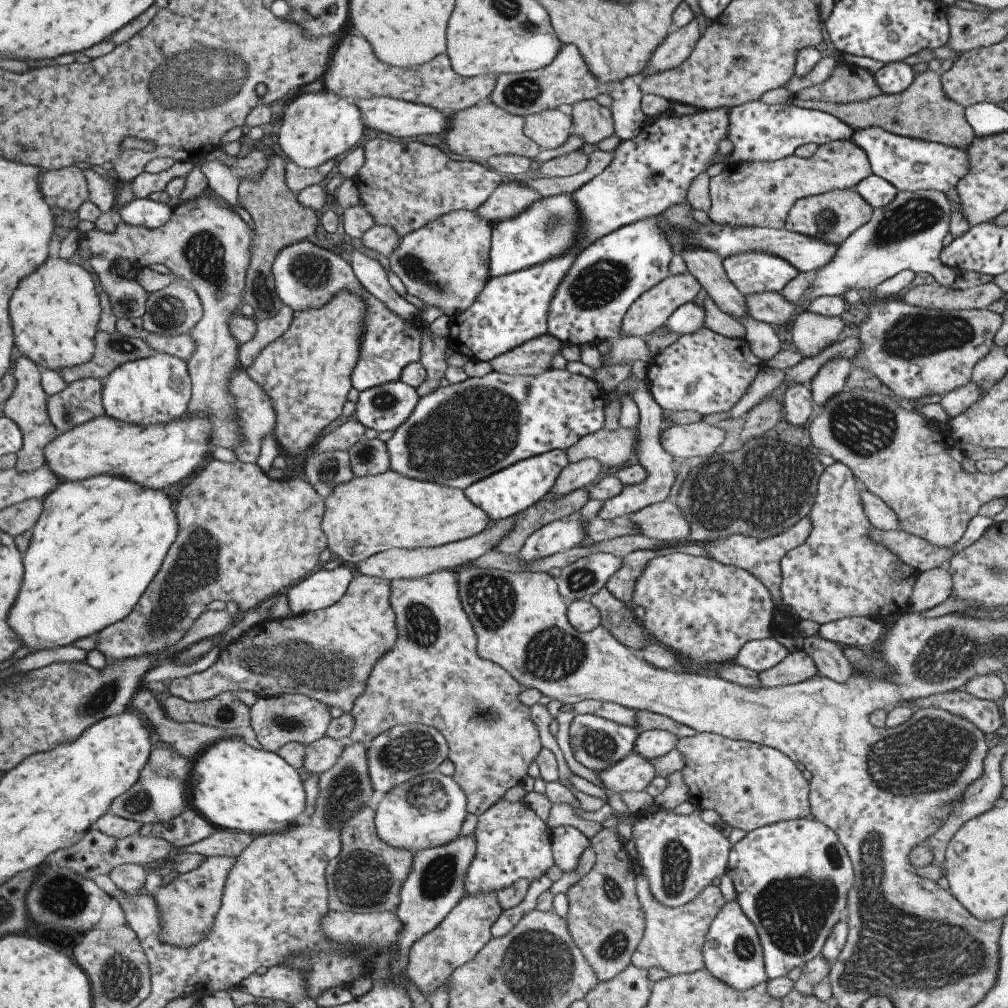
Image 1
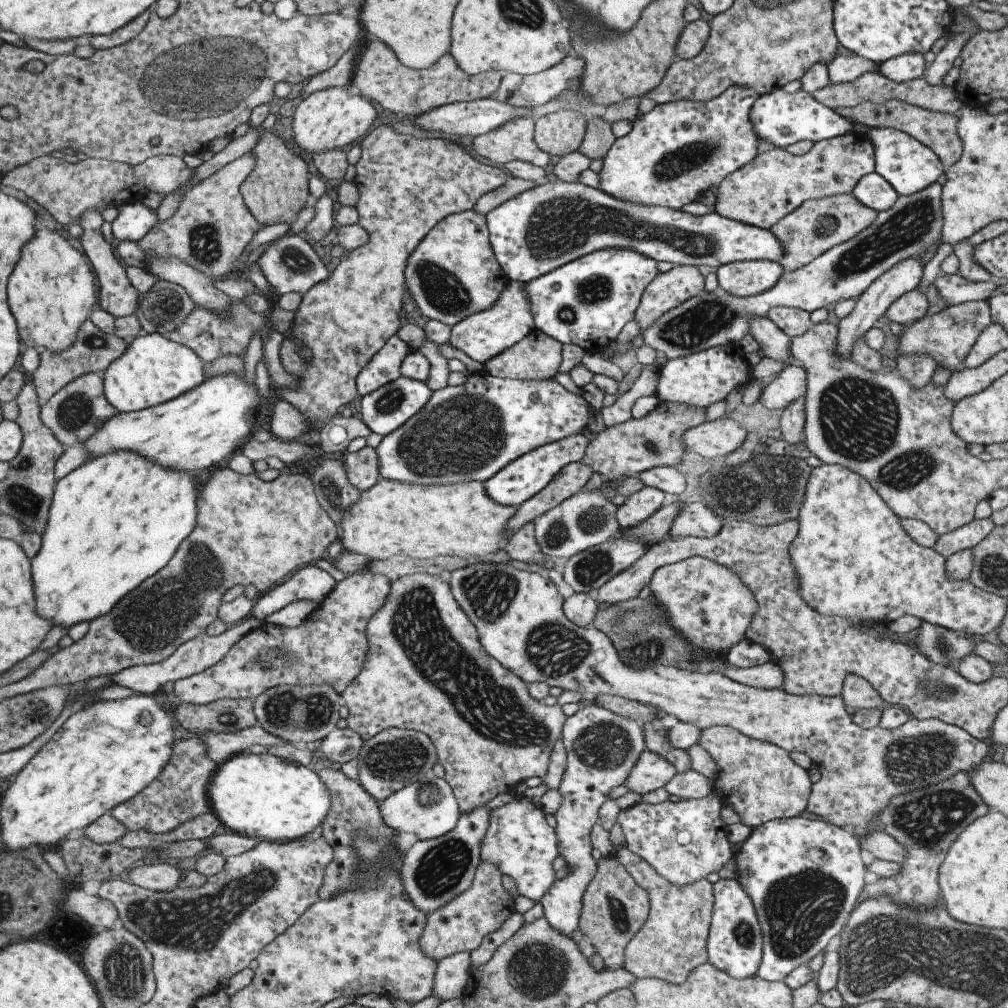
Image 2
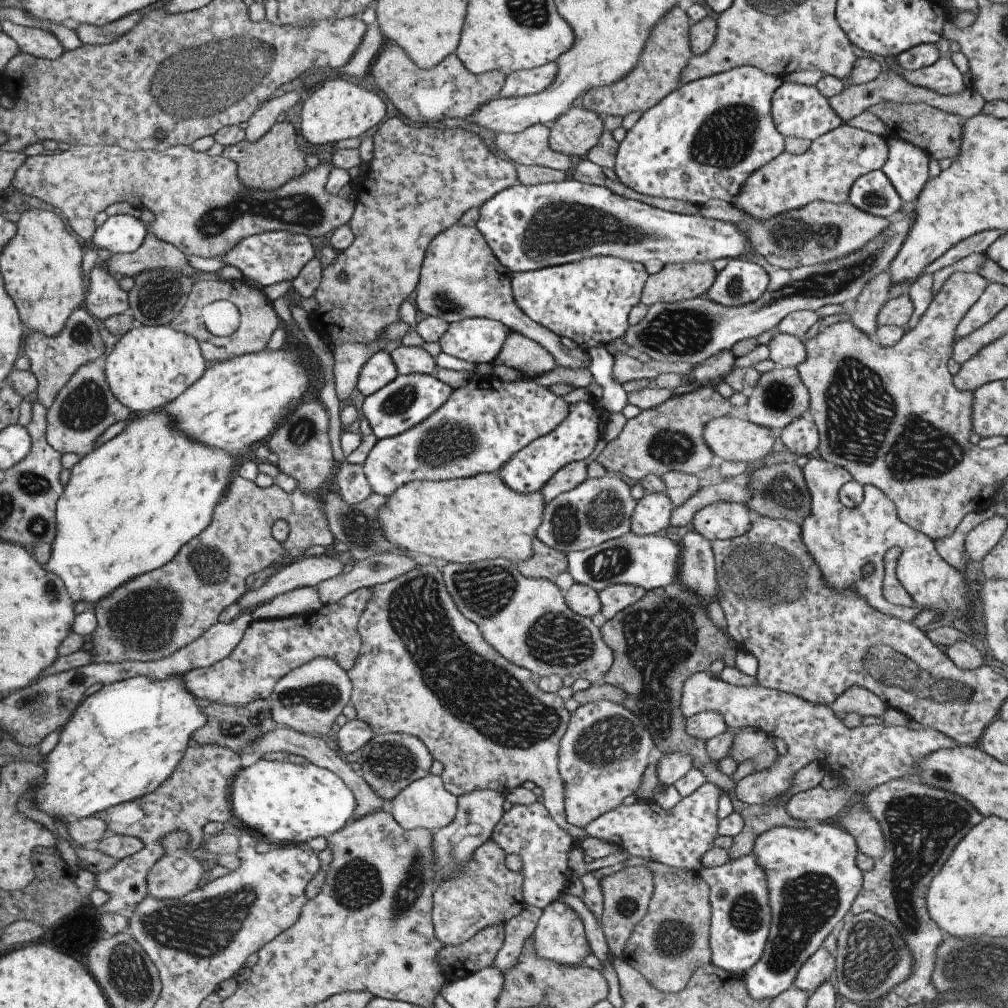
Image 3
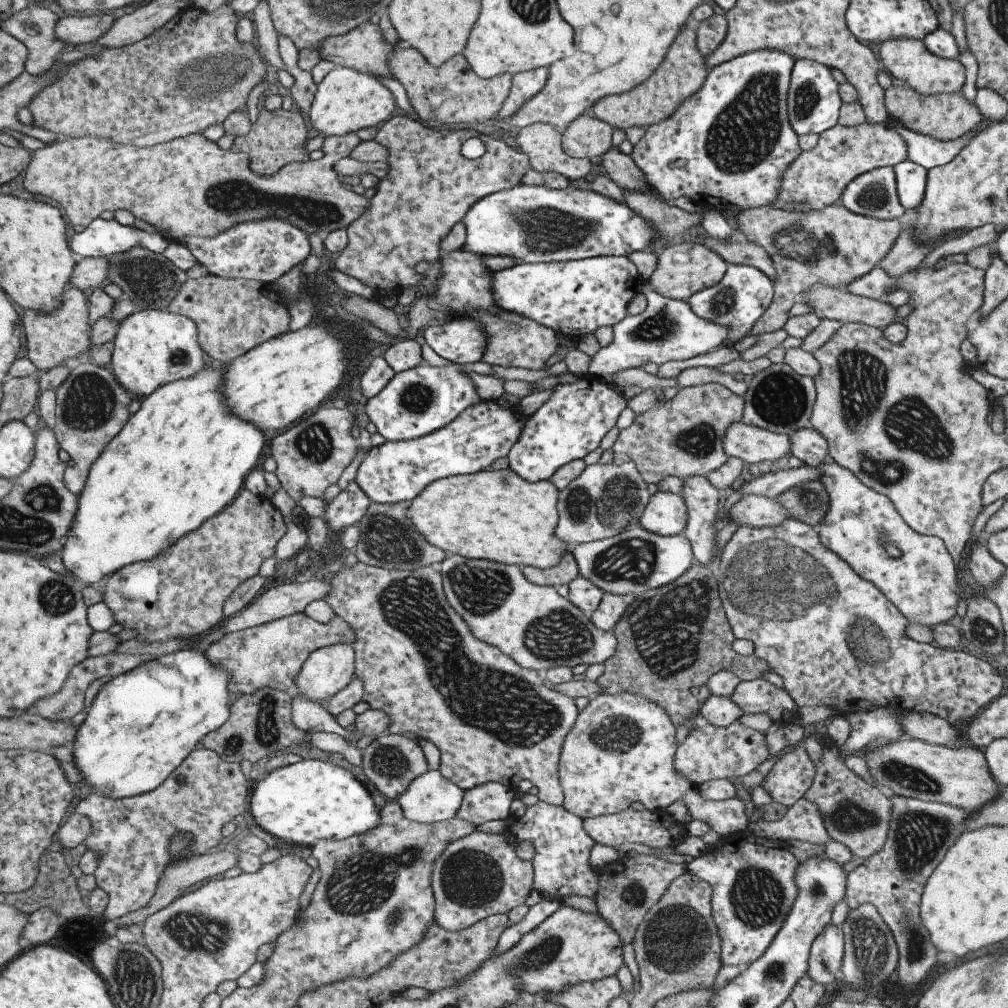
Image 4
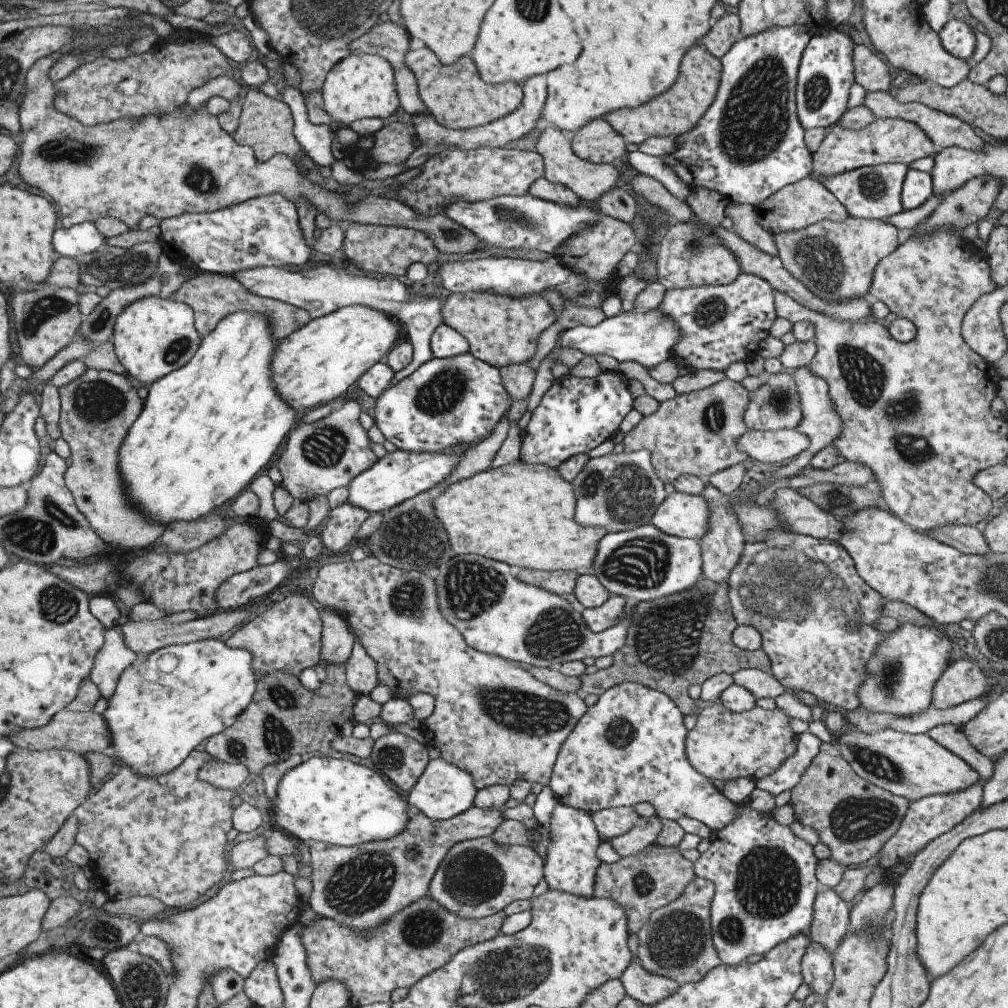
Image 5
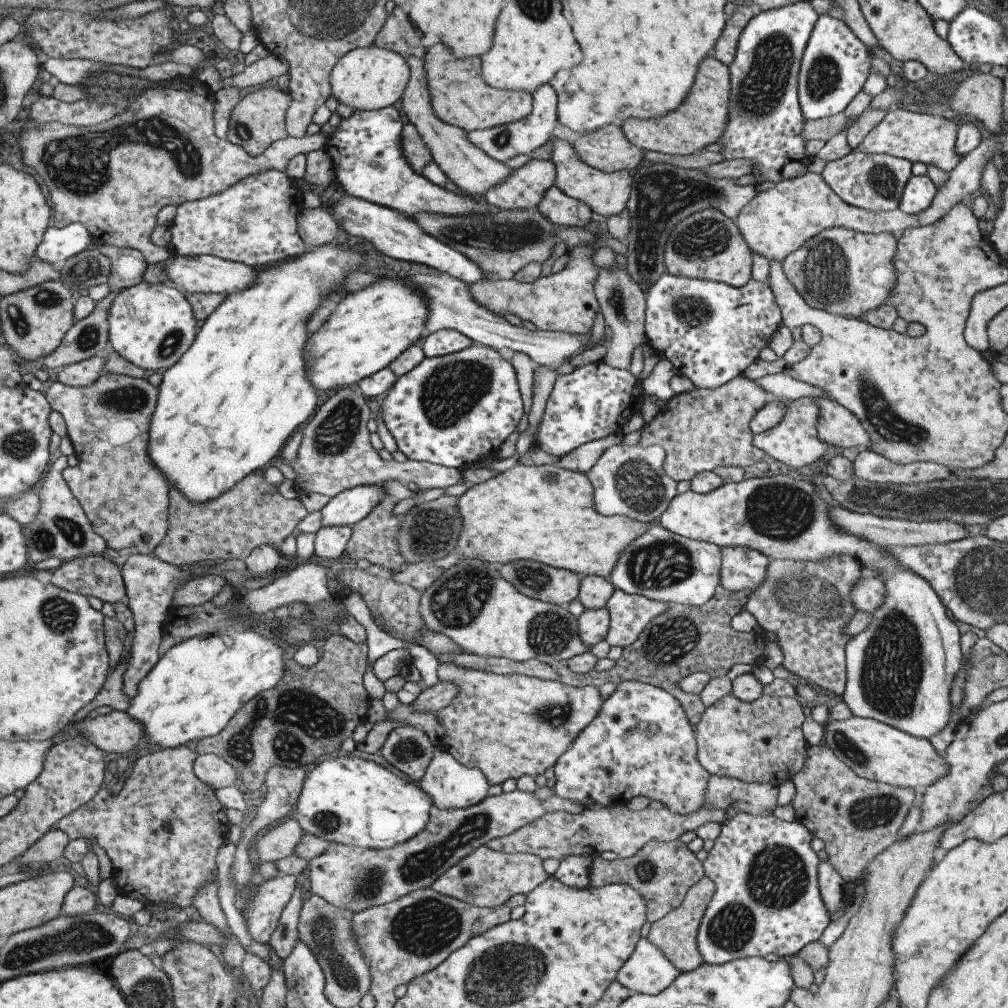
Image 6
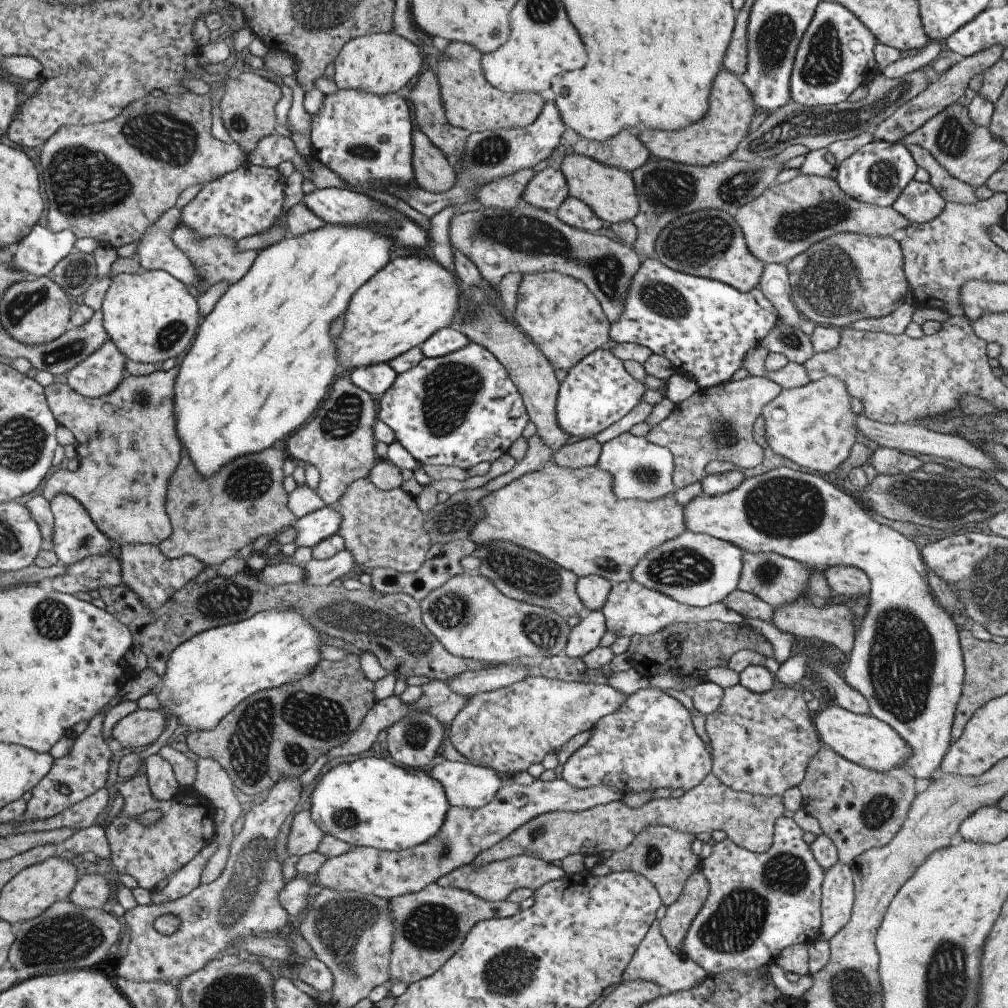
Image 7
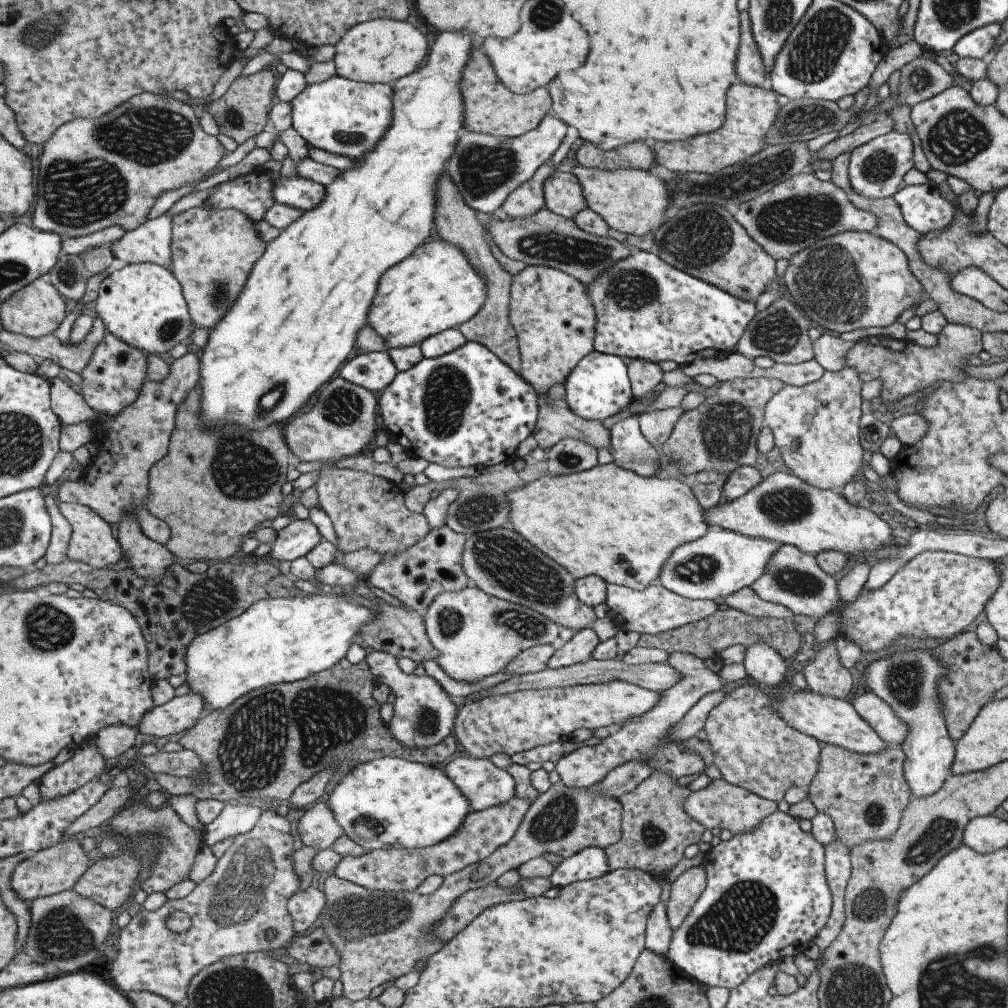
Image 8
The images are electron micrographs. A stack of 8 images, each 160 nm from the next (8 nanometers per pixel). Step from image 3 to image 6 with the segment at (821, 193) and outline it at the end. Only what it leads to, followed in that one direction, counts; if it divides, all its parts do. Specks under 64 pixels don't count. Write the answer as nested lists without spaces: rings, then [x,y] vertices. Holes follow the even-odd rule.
[[[894,107],[885,113],[881,122],[871,129],[851,151],[868,155],[889,155],[908,160],[910,163],[923,162],[925,165],[936,166],[944,173],[948,173],[961,158],[954,152],[956,130],[951,119],[938,115],[913,113]]]

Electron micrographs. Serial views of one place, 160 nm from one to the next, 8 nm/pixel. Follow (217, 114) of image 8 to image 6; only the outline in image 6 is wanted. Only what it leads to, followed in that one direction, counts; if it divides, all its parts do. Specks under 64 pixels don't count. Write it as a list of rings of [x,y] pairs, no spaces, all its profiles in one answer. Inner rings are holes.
[[[271,87],[241,97],[230,113],[226,139],[231,144],[240,146],[251,156],[260,155],[272,142],[288,136],[284,118],[289,103],[290,96],[287,92],[274,90]]]

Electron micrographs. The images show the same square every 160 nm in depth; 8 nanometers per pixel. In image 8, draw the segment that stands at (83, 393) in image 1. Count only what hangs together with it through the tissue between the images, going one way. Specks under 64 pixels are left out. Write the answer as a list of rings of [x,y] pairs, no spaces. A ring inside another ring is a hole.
[[[189,346],[187,353],[175,359],[169,366],[165,380],[147,381],[139,387],[135,400],[122,408],[116,417],[102,417],[82,397],[58,377],[49,379],[50,402],[54,414],[66,425],[88,422],[92,426],[92,438],[97,452],[90,456],[83,474],[78,480],[64,480],[56,488],[57,503],[79,503],[90,507],[107,524],[117,524],[124,515],[134,515],[139,530],[150,541],[164,545],[170,528],[154,517],[145,506],[148,497],[149,469],[168,451],[170,434],[174,429],[176,408],[198,381],[197,349]]]

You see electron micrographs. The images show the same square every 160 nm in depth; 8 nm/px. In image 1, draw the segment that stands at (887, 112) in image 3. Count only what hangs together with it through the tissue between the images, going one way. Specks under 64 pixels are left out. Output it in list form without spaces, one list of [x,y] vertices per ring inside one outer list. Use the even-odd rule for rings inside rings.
[[[926,70],[913,77],[911,84],[894,95],[871,96],[867,100],[846,103],[832,103],[825,101],[802,101],[791,96],[787,102],[804,109],[817,109],[829,113],[844,122],[853,131],[869,127],[881,127],[887,132],[922,141],[931,141],[955,148],[967,148],[971,144],[974,134],[964,117],[964,108],[948,99],[940,87],[938,72]]]

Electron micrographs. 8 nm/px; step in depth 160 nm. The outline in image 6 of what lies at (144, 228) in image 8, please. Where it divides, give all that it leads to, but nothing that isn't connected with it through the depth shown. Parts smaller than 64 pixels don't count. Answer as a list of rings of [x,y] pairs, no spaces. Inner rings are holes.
[[[170,251],[170,256],[163,261],[164,271],[168,279],[175,284],[180,284],[190,293],[221,293],[230,295],[251,288],[256,283],[259,270],[249,265],[226,261],[213,255],[199,255],[196,257],[179,256]]]

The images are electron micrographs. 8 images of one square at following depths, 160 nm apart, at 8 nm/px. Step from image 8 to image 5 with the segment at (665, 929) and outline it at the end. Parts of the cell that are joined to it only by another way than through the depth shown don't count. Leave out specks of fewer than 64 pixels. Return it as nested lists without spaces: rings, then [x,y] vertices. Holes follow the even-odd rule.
[[[637,962],[629,963],[618,978],[624,988],[624,993],[646,1005],[654,1005],[679,987],[673,980],[646,973]]]

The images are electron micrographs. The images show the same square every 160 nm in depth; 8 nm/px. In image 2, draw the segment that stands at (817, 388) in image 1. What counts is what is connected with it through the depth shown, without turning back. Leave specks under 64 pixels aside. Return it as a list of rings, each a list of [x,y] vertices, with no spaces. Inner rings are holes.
[[[920,257],[913,259],[905,259],[897,264],[894,264],[889,270],[880,274],[858,297],[851,312],[844,316],[838,322],[837,334],[835,339],[835,355],[841,359],[850,358],[850,352],[854,342],[862,336],[862,334],[873,326],[873,322],[883,315],[888,306],[894,300],[897,300],[902,294],[917,288],[922,277],[923,265],[918,261]]]

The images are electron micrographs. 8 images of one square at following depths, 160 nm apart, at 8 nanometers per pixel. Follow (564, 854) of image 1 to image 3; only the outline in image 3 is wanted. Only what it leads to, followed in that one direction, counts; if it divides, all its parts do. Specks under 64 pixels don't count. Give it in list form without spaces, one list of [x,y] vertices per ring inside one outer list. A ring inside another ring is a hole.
[[[595,701],[579,705],[572,713],[558,742],[558,773],[563,787],[563,806],[566,821],[574,827],[584,828],[595,818],[619,806],[621,800],[634,794],[639,780],[647,768],[647,754],[654,747],[651,735],[642,722],[624,705],[609,701]],[[559,898],[552,900],[542,908],[536,927],[532,932],[532,952],[535,950],[536,957],[544,960],[555,961],[557,965],[572,967],[583,965],[582,960],[589,947],[585,938],[585,931],[577,913],[563,904]]]

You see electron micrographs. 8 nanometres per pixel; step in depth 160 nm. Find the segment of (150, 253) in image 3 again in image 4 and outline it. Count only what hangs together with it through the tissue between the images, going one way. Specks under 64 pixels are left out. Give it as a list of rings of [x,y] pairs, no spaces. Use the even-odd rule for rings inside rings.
[[[82,257],[74,266],[71,286],[83,291],[103,287],[106,283],[109,263],[107,257]]]

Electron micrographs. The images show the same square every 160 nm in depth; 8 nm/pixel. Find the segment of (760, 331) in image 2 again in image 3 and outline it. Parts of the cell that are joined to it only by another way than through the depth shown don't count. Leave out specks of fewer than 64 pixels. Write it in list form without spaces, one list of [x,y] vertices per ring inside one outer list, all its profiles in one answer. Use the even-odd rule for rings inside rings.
[[[775,330],[766,345],[768,359],[777,367],[796,367],[805,358],[804,344],[793,335]]]

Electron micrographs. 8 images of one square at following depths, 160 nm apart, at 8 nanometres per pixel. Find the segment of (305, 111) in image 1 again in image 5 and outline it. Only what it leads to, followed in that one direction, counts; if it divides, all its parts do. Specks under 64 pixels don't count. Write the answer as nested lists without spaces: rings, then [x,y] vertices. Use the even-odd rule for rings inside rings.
[[[349,54],[336,62],[327,73],[322,87],[323,110],[330,116],[329,124],[347,127],[359,118],[387,118],[397,110],[398,96],[391,65],[375,55]]]

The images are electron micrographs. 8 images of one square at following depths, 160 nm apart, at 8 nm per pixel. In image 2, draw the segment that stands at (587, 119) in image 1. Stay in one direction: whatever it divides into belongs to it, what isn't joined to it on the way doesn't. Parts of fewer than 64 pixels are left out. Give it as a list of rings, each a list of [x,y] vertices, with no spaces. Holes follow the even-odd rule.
[[[601,117],[586,122],[586,131],[578,151],[588,159],[603,158],[615,140],[610,124]]]

